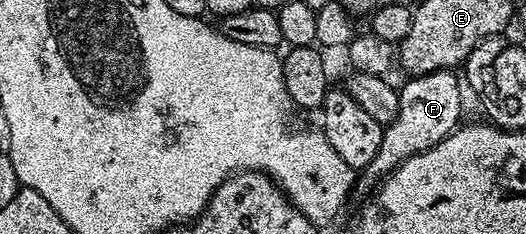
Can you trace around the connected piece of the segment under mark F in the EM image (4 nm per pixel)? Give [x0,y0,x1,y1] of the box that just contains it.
[358,70,461,191]

